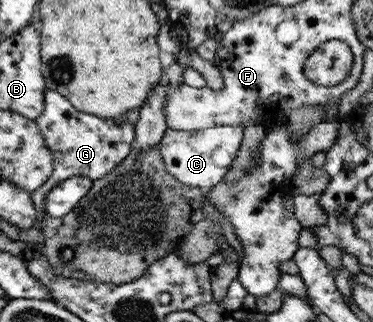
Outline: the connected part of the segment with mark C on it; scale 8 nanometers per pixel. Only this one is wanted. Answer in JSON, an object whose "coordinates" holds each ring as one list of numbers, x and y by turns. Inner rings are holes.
{"coordinates":[[238,125,212,126,206,129,182,131,168,128,159,143,166,170,186,185,210,189,223,181,236,159,244,128]]}

